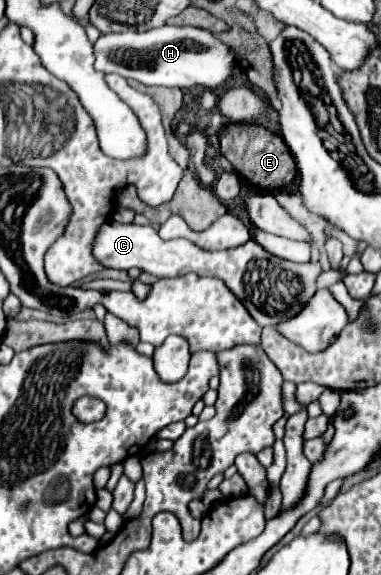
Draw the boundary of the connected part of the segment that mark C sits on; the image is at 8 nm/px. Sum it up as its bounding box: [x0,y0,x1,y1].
[94,220,322,326]

